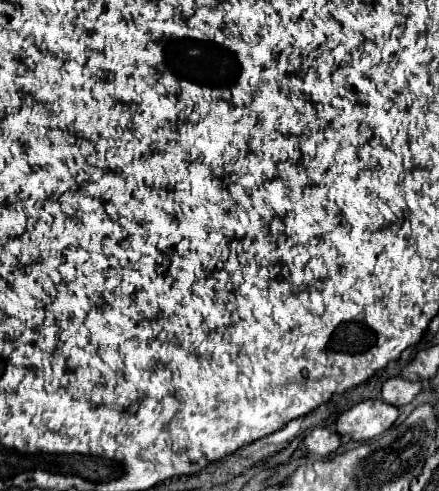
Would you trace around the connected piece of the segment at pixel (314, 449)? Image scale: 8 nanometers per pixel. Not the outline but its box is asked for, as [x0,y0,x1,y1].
[304,427,342,457]

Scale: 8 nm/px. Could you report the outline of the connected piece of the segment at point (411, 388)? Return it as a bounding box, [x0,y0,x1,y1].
[382,377,422,407]

